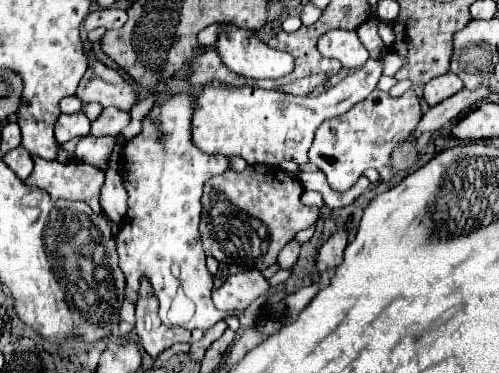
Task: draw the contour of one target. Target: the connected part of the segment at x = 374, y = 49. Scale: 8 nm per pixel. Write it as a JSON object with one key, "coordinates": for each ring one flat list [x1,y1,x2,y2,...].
{"coordinates":[[370,17,368,21,364,21,358,27,358,37,360,37,362,45,368,49,368,53,370,53,372,59,378,59,386,51,382,39,378,37,378,25,374,23,374,17]]}

